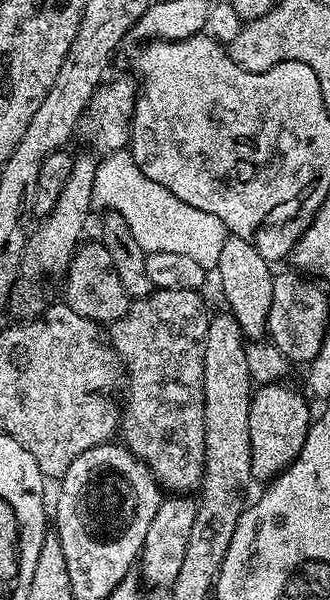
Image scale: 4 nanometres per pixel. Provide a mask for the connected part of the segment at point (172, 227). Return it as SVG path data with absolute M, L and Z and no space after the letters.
M130 151L113 152L98 161L92 194L98 207L100 204L103 210L116 212L125 218L133 238L143 247L144 252L185 254L185 258L193 258L193 262L208 270L218 265L221 246L225 246L229 235L221 218L181 202L181 198L165 190L165 186L147 178Z

